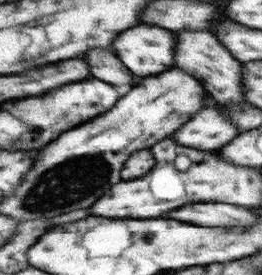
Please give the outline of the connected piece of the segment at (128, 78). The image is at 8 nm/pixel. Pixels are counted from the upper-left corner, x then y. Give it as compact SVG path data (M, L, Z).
M90 49L84 59L88 61L90 69L92 69L92 75L94 77L100 77L102 81L108 81L112 85L134 85L134 75L132 71L122 63L120 65L120 59L108 51L108 49Z

